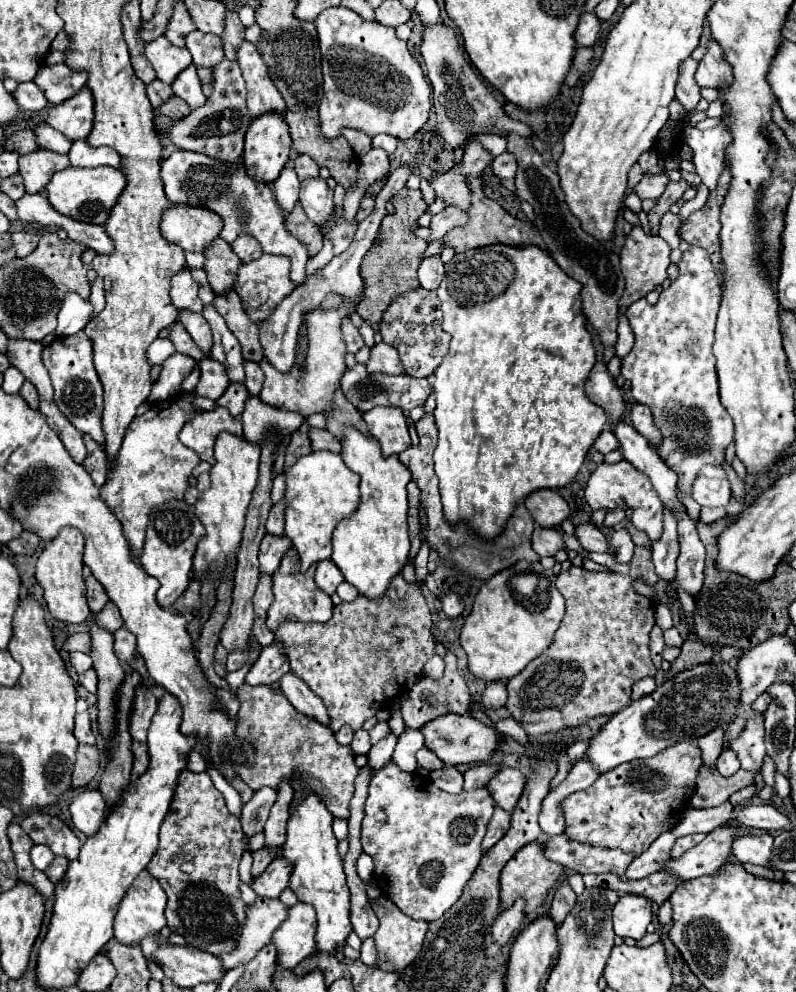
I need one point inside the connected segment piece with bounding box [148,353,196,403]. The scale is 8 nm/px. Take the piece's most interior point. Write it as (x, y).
(176, 367)

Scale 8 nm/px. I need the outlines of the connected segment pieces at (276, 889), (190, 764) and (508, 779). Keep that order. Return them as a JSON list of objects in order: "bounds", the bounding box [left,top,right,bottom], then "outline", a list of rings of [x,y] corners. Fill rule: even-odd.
[{"bounds":[252,857,292,897],"outline":[[[282,857],[274,859],[262,875],[252,879],[254,893],[260,897],[278,897],[288,887],[290,871],[292,871],[292,867],[286,859],[282,859]]]},{"bounds":[187,749,206,771],"outline":[[[196,749],[188,755],[187,768],[190,771],[206,771],[206,761],[202,759],[202,755]]]},{"bounds":[488,767,526,813],"outline":[[[506,767],[492,777],[492,781],[488,785],[488,791],[492,793],[496,805],[500,805],[508,813],[512,813],[518,799],[522,797],[524,783],[526,783],[526,777],[518,769]]]}]

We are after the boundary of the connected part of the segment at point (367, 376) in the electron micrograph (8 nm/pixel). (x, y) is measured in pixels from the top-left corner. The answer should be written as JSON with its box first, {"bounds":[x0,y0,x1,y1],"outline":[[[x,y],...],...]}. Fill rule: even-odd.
{"bounds":[342,365,430,413],"outline":[[[356,365],[354,369],[348,369],[342,377],[342,391],[346,399],[360,411],[366,413],[376,405],[390,405],[398,407],[402,411],[412,411],[414,407],[422,405],[426,397],[430,395],[430,383],[426,379],[414,379],[410,375],[380,375],[380,373],[368,373],[364,365]]]}

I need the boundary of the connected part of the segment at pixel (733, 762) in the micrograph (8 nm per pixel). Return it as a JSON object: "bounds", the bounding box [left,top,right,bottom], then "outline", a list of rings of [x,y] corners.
{"bounds":[716,749,740,777],"outline":[[[724,749],[718,757],[718,763],[716,763],[716,769],[720,775],[724,777],[730,777],[734,775],[738,769],[740,769],[740,763],[738,763],[738,757],[730,751],[730,749]]]}

